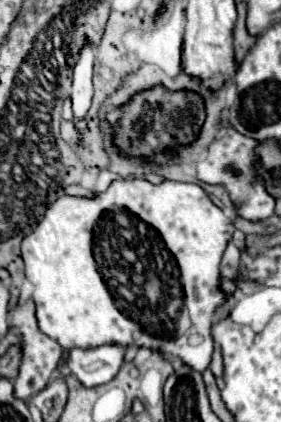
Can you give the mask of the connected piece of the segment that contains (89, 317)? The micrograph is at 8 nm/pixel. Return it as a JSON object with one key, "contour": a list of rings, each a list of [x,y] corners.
{"contour":[[[142,178],[134,180],[116,180],[110,184],[106,192],[98,192],[96,198],[72,198],[62,196],[58,198],[44,214],[44,218],[38,222],[36,230],[24,238],[22,242],[22,258],[26,264],[26,278],[32,282],[34,292],[32,300],[36,302],[36,318],[38,328],[54,338],[62,348],[90,348],[90,346],[102,346],[102,344],[138,344],[160,350],[166,358],[178,356],[184,364],[190,368],[204,372],[212,362],[212,350],[214,350],[214,338],[212,338],[212,324],[218,320],[216,312],[218,308],[226,306],[226,292],[222,290],[222,278],[220,278],[220,260],[226,250],[226,244],[232,240],[234,226],[230,224],[228,216],[210,202],[208,194],[198,184],[186,184],[186,182],[172,182],[164,180],[160,184],[152,184]]]}

